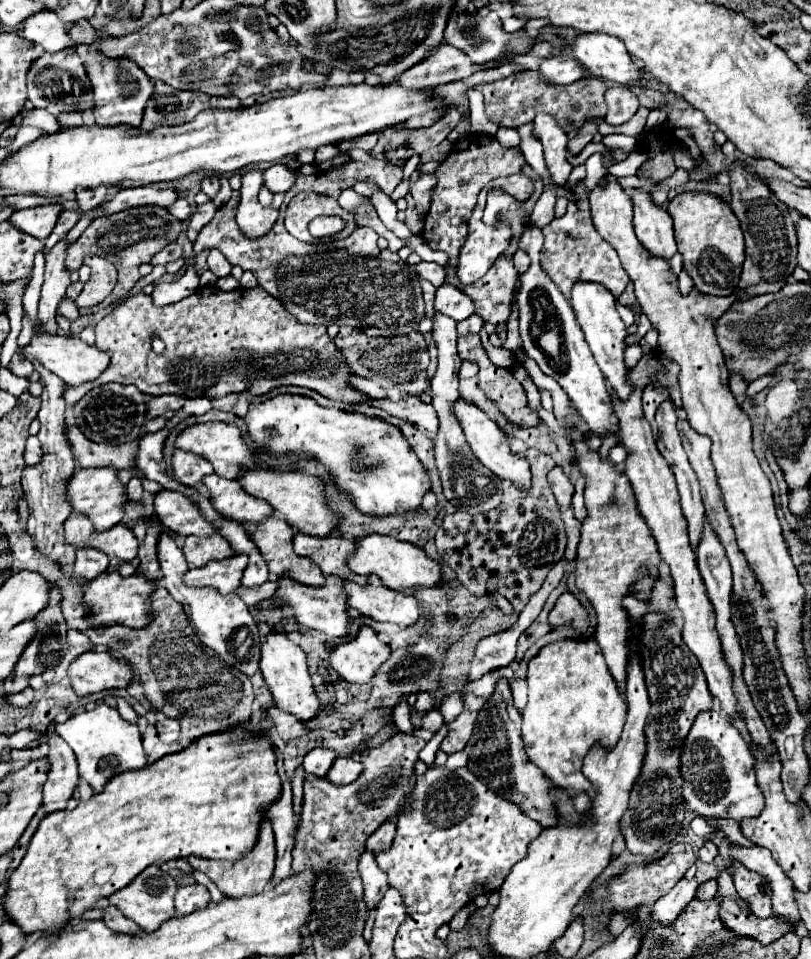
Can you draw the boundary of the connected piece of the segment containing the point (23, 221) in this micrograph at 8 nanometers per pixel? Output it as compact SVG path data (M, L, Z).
M42 205L42 207L24 209L24 211L14 211L8 221L16 229L36 239L46 239L46 235L50 235L50 231L54 229L54 223L58 221L60 211L62 209L58 205Z

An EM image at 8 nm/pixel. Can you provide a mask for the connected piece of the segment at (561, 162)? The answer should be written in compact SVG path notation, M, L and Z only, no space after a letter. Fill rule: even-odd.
M537 113L532 135L538 137L544 145L544 159L550 169L552 183L566 185L568 175L572 171L572 165L566 161L566 143L568 143L566 133L558 127L554 117L546 113Z

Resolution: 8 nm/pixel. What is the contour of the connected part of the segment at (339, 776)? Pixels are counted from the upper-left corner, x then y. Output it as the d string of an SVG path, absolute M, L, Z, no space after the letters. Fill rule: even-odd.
M338 757L332 763L326 779L334 785L348 785L348 783L356 781L360 773L362 773L362 763L360 761L352 759L352 757Z

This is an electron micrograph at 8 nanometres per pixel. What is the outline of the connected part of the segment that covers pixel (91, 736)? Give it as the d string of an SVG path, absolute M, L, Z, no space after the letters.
M106 703L96 705L92 711L84 711L72 715L64 723L56 723L58 735L70 745L78 761L78 775L80 779L88 781L88 785L100 793L104 785L122 771L142 769L146 765L146 755L142 749L142 737L136 725L124 721L116 709L108 707Z

